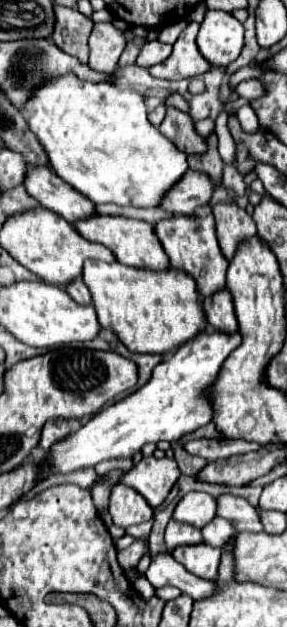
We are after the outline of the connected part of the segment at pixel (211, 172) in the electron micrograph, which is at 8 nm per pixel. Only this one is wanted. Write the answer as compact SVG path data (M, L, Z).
M211 134L207 138L207 144L209 144L209 150L203 154L203 156L187 156L187 162L189 162L189 168L191 170L197 170L197 172L203 172L209 176L209 180L213 182L213 186L217 188L221 184L221 176L223 176L223 160L217 152L217 136Z

